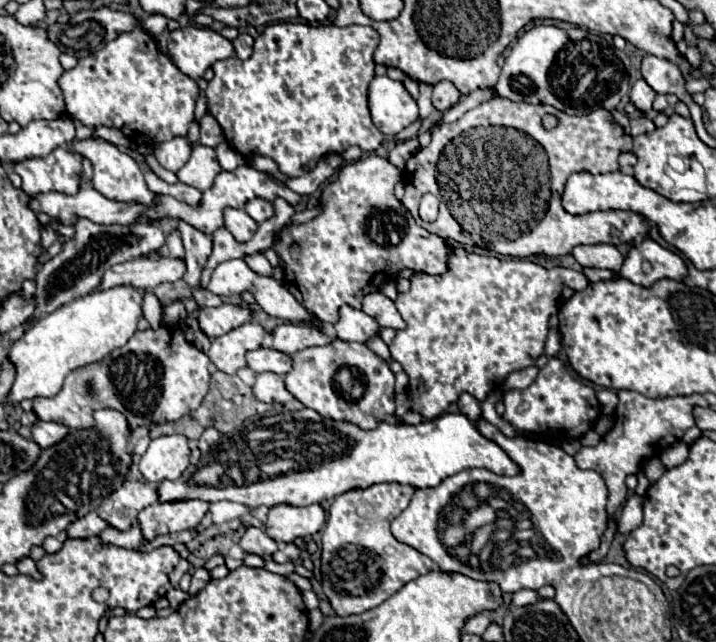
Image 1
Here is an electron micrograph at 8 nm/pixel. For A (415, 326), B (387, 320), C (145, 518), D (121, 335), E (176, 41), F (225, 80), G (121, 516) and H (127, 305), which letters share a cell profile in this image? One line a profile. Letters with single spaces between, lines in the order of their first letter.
A
B
C
D H
E
F
G

